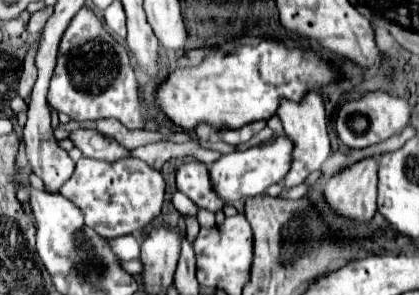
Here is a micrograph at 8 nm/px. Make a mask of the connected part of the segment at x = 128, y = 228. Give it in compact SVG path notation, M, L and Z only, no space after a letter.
M81 157L77 161L75 173L59 189L59 193L81 209L85 225L95 229L101 237L113 239L141 231L161 213L165 181L159 171L151 169L147 163L135 157L113 163Z

